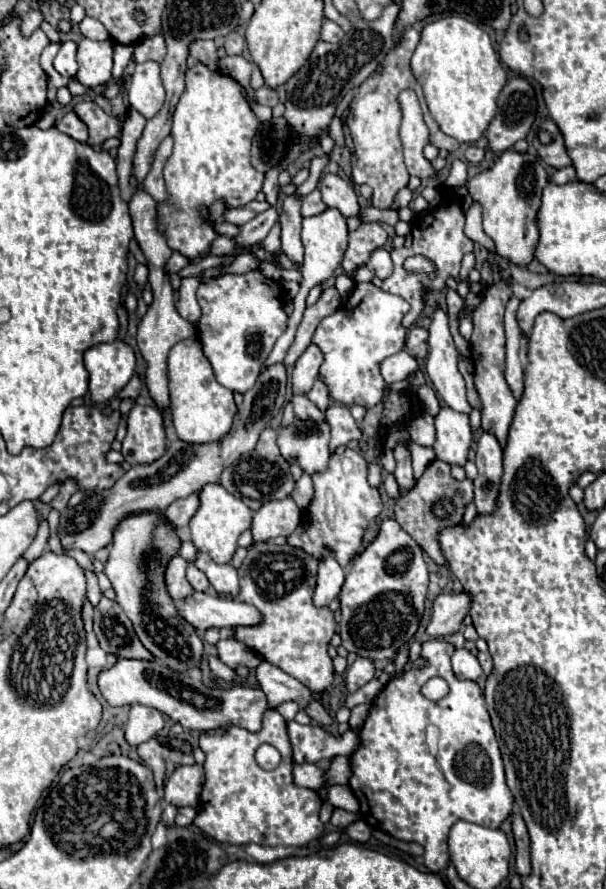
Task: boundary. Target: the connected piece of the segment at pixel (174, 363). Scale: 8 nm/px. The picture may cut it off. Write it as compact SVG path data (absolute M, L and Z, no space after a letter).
M195 336L181 340L171 348L167 360L167 374L171 396L169 408L177 436L191 444L203 444L223 438L229 432L235 416L233 392L217 382L213 368L201 350L201 342Z

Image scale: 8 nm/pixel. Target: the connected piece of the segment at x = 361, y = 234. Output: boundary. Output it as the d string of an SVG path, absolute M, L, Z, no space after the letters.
M363 222L355 232L349 232L349 246L341 262L341 270L345 274L353 274L359 266L367 264L371 252L383 246L387 240L387 232L375 222Z

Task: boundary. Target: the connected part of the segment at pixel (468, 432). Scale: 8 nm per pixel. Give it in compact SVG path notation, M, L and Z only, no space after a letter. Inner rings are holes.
M441 406L439 414L435 416L435 430L437 440L433 444L433 450L437 458L447 464L463 466L467 462L473 436L469 416L463 412L453 412L449 406Z

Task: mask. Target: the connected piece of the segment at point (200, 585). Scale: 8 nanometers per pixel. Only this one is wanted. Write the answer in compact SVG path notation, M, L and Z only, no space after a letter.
M193 564L187 566L187 580L189 580L189 584L191 584L195 590L205 592L205 590L209 588L209 580L207 580L207 576L205 576L201 570L197 570Z

